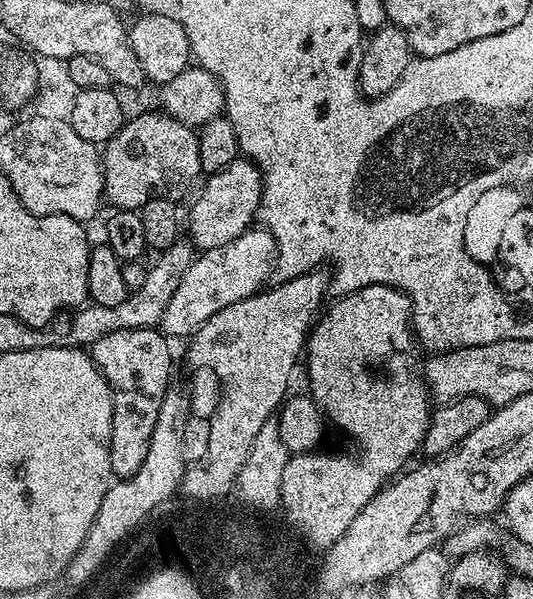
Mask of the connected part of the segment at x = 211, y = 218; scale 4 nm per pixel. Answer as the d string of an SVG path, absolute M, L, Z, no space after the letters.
M251 159L234 160L217 173L211 174L207 180L201 187L188 217L186 213L186 233L189 233L187 236L191 244L200 251L222 247L230 243L230 239L238 239L238 235L253 228L260 212L264 186L260 168Z

